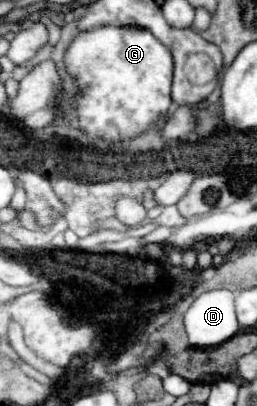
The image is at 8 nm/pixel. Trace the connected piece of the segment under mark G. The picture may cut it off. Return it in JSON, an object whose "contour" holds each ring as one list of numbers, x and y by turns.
{"contour":[[105,26,91,32,81,32,65,54,65,64,69,74,75,76,77,90,81,98,77,98,77,120,85,134,99,136,111,142,121,142,139,136,149,130,153,124,163,122,171,104,171,76,173,76,173,58,171,52,145,28,129,26]]}

